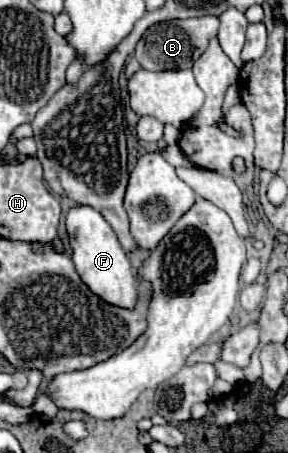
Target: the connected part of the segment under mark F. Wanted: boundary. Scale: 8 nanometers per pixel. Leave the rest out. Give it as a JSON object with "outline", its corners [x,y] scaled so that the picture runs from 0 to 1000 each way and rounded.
{"outline":[[[264,453],[229,475],[229,510],[250,545],[250,576],[278,616],[306,629],[319,647],[361,660],[382,673],[458,682],[479,660],[472,642],[472,607],[444,576],[438,554],[410,536],[410,523],[382,492],[313,453]]]}

